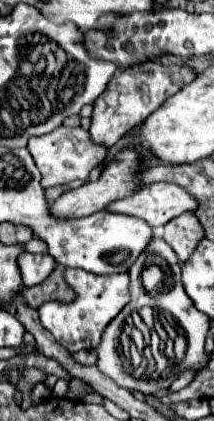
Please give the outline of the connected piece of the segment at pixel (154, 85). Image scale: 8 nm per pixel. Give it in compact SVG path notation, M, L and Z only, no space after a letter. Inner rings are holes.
M143 63L127 67L123 73L117 71L113 79L107 85L107 91L93 103L93 115L91 115L91 127L89 135L93 143L103 147L113 147L123 135L127 135L129 129L145 121L149 113L153 113L161 103L165 103L167 97L175 95L183 85L191 83L197 75L189 67L179 65L159 65L159 63Z

